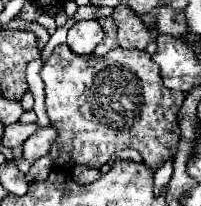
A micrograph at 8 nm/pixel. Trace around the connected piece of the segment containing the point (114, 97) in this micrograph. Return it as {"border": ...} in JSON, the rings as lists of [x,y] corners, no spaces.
{"border":[[[58,45],[50,59],[44,61],[42,69],[40,69],[40,77],[44,81],[44,91],[46,91],[46,111],[48,111],[48,117],[50,117],[50,125],[58,131],[58,139],[54,141],[52,149],[50,149],[50,159],[52,163],[58,167],[58,169],[72,169],[76,165],[86,165],[86,167],[102,167],[104,163],[108,163],[112,159],[112,155],[116,151],[122,151],[122,149],[136,149],[140,155],[142,155],[142,163],[148,165],[150,169],[158,169],[164,165],[164,161],[168,159],[174,159],[176,157],[176,149],[178,149],[178,141],[180,141],[180,127],[178,127],[178,109],[184,101],[184,93],[180,91],[172,91],[172,89],[166,89],[162,79],[160,79],[160,69],[158,65],[152,61],[150,53],[146,51],[126,51],[126,49],[114,49],[110,53],[106,53],[104,57],[98,57],[98,55],[84,55],[80,57],[78,53],[72,53],[72,49],[68,49],[68,45]]]}

